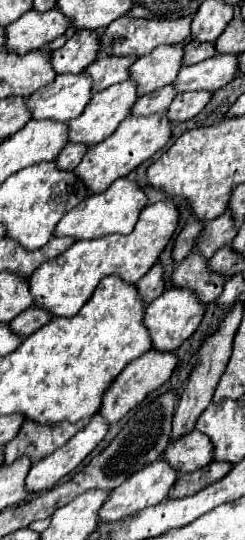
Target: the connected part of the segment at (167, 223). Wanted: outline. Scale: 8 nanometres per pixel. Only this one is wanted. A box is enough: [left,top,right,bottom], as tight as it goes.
[28,201,178,317]

